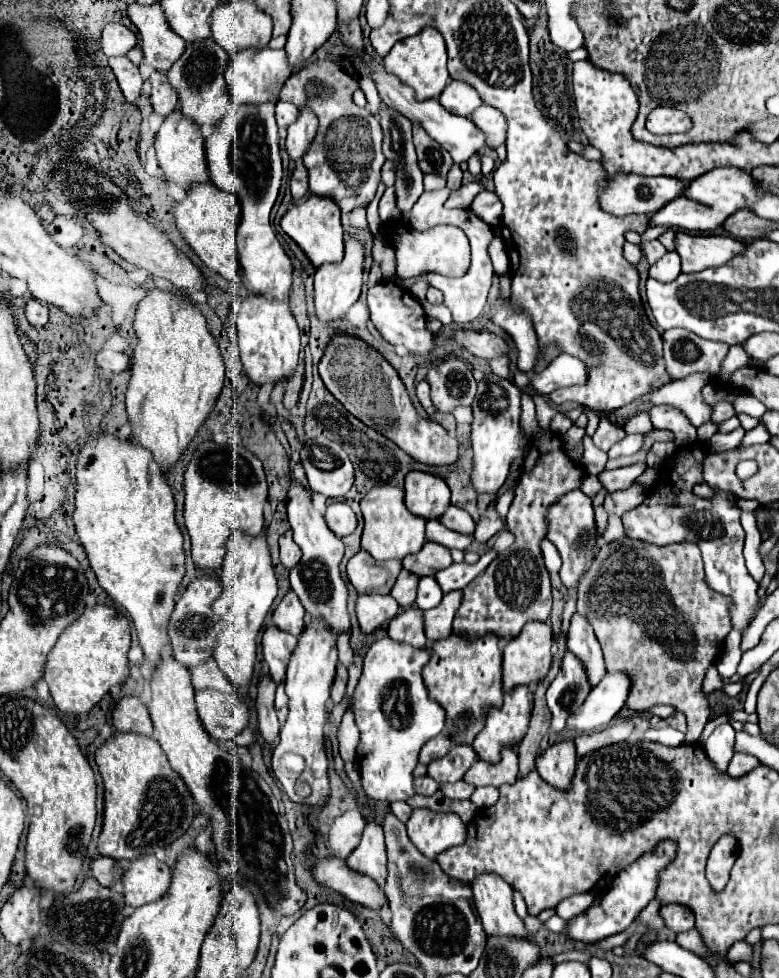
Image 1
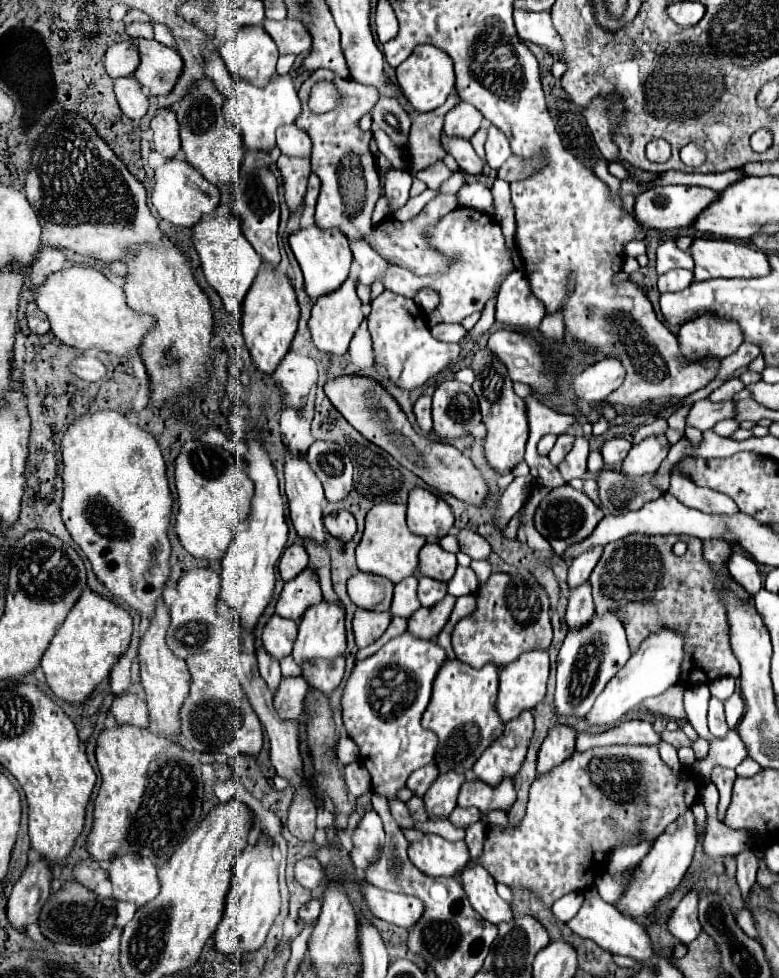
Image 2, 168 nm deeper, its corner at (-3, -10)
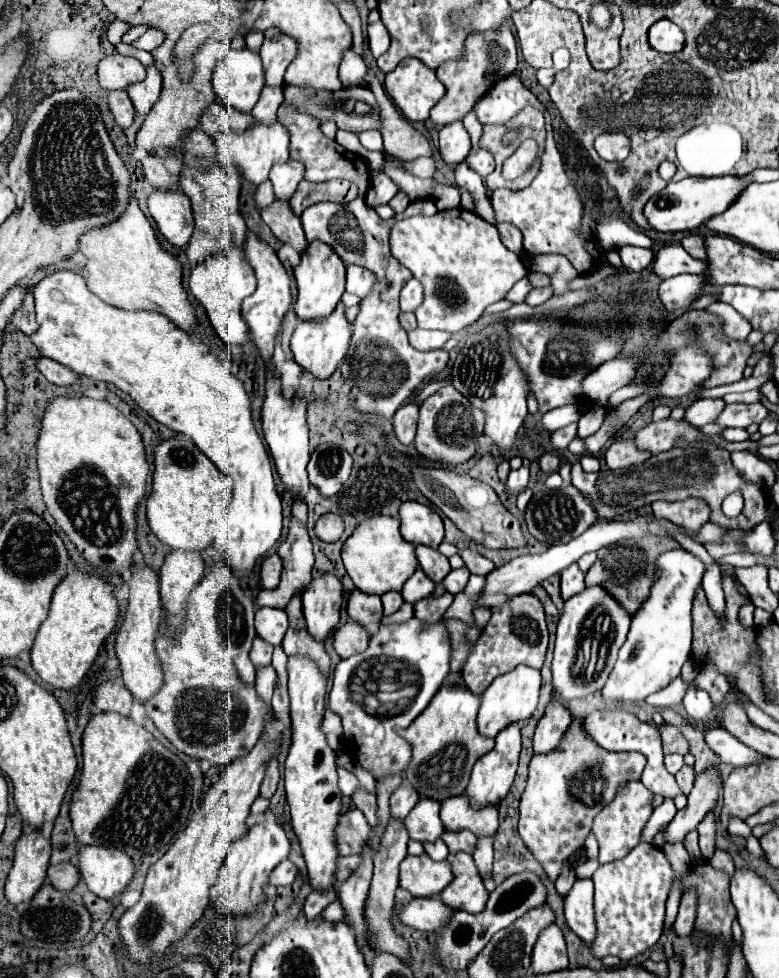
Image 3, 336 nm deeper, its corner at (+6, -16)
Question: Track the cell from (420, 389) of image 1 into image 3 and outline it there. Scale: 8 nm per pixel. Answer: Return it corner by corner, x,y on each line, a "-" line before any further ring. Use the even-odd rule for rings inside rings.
406,404
394,414
394,432
402,444
412,444
418,424
418,406

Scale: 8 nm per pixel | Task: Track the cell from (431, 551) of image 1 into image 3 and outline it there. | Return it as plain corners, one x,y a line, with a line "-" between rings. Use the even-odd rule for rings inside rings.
416,546
416,558
420,562
420,568
424,570
424,574
434,580
436,584
442,582
446,578
446,574
450,572
450,564
448,558
442,556
438,550
434,548
424,548
424,546

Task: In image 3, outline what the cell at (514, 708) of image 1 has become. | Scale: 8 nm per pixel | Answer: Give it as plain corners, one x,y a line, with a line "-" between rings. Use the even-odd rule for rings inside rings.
510,724
508,728
504,728
504,732
500,732
500,736
496,736
496,746
494,750
490,750
488,754
484,754
472,770
470,776
470,784
466,788
472,806
480,808
486,804
500,804
500,800
506,798
512,780
516,776
516,768
518,768
518,756
520,756
520,726
518,724

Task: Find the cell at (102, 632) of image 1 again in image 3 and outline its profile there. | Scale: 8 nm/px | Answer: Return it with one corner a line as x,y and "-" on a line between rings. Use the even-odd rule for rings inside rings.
72,570
54,590
50,614
40,626
32,646
32,666
42,682
52,688
76,688
94,666
106,638
116,630
118,602
112,586
98,574
82,574

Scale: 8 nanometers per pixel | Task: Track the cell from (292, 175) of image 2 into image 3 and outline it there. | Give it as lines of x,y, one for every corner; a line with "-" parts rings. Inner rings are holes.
274,200
270,206
266,206
262,210
262,220
270,226
270,230
274,232
274,236
280,242
292,244
298,252
302,252
306,248
306,238
304,238
304,230
302,230
302,222
300,218
292,212
290,204
284,204
282,200

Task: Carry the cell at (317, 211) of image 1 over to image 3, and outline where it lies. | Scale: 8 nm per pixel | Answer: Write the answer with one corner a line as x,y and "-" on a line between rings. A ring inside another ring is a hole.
314,240
300,254
300,262
298,266
294,266
294,278
298,284
298,300
294,304
294,312
298,320
318,320
318,318
326,318
340,302
340,296
344,294
346,266
340,260
340,256
336,256
332,246

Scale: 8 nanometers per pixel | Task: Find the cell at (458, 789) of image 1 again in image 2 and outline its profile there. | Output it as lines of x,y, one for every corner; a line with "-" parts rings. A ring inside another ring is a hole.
455,808
453,812
451,812
451,816
449,816
449,820
453,822
453,826
457,826
457,828
469,828
473,822
477,822
481,818
481,812
479,810
473,810
473,808
469,808
469,810
461,810
461,808

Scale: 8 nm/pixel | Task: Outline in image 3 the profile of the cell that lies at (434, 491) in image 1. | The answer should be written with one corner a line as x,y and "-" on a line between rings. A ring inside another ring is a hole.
408,502
400,506
400,532
402,538
412,544
424,544
430,548
438,548
444,538
444,524
438,512
420,502

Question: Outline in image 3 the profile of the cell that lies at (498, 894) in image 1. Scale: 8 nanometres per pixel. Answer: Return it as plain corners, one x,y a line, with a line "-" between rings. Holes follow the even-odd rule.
458,852
458,854
450,854
446,860
452,864
454,880
440,894
442,902
454,910
480,914
486,908
488,892
474,864
474,858
464,852

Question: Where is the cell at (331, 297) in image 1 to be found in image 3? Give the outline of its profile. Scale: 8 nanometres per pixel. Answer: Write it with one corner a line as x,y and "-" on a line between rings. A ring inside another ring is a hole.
338,302
336,310
330,316
326,316
324,320
298,322
298,326
292,334
292,340
290,340
290,348
292,348
294,360
304,370
312,372
316,378
330,378
348,352
350,336
352,336
352,330
350,330
350,324
346,320
346,314
344,314
344,304

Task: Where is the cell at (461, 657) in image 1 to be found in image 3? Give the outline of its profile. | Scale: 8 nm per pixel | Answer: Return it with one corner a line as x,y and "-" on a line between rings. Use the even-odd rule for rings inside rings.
444,684
432,698
432,704
424,710
420,720
414,720
404,732
404,740
412,744
412,762
404,778
418,790
422,798
446,800
450,796
464,794
474,762
494,748
494,740
480,736
476,728
476,716
480,708
480,696
472,694
464,684

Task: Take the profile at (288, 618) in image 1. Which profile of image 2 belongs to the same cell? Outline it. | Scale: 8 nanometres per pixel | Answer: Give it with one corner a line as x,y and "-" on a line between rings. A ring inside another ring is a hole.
307,566
297,578
285,582
279,600
277,600
277,614
285,618
299,618
303,616
305,608
313,602
321,602
323,594
319,588
319,580
315,572

